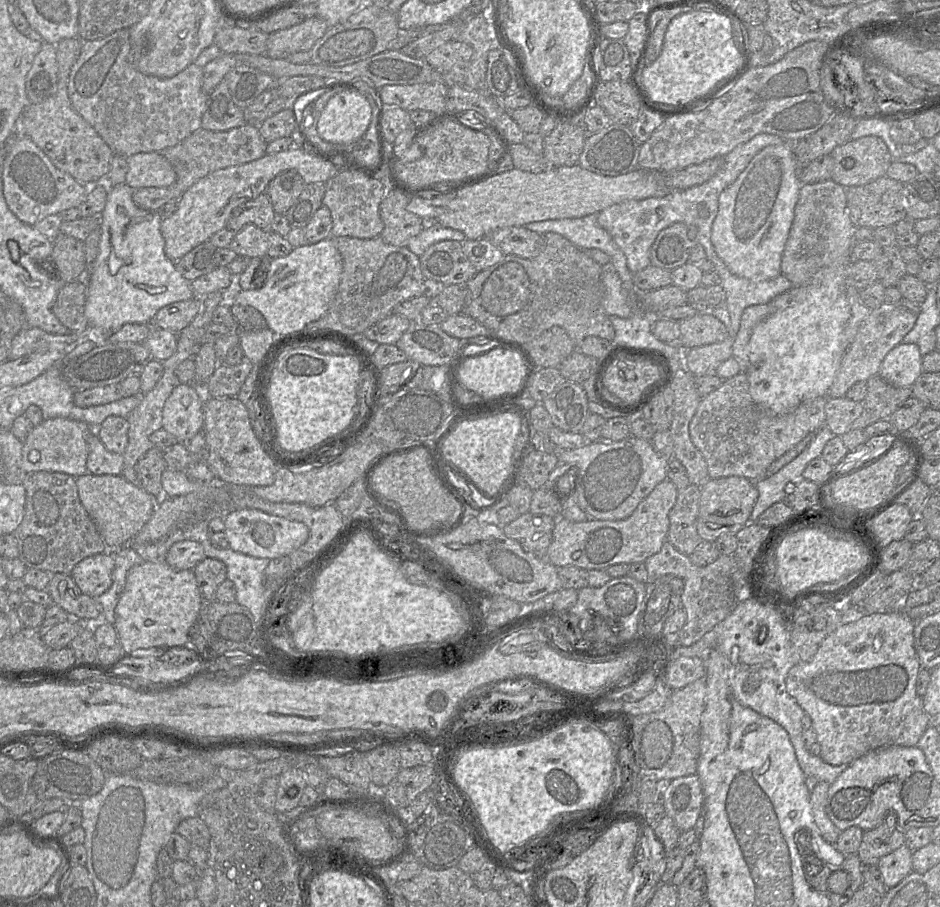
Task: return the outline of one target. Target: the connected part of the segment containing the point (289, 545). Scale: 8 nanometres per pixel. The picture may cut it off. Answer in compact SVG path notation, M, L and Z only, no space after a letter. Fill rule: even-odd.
M258 509L234 510L224 516L224 524L224 533L228 539L229 548L255 558L271 560L283 555L290 555L309 538L309 529L304 523L270 515Z

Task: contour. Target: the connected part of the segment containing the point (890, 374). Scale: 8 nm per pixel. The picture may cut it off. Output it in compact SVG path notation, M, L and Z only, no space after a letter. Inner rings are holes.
M900 343L885 357L878 375L898 388L911 388L922 374L922 358L916 344Z

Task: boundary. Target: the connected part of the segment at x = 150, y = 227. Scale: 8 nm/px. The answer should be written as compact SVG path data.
M126 183L109 186L106 205L100 215L101 239L99 245L99 253L91 265L89 272L87 273L87 295L84 310L90 329L95 333L111 334L118 331L124 324L127 323L152 323L157 311L162 307L174 302L189 300L195 297L191 281L184 278L176 269L176 263L171 261L165 255L165 240L160 231L160 225L162 222L161 217L156 211L143 210L137 207L133 202L134 191L135 190Z

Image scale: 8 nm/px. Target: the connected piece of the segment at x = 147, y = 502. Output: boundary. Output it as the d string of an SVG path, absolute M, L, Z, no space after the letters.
M88 472L76 478L76 485L83 507L109 550L117 550L129 544L151 519L157 507L158 499L121 474L93 475Z

